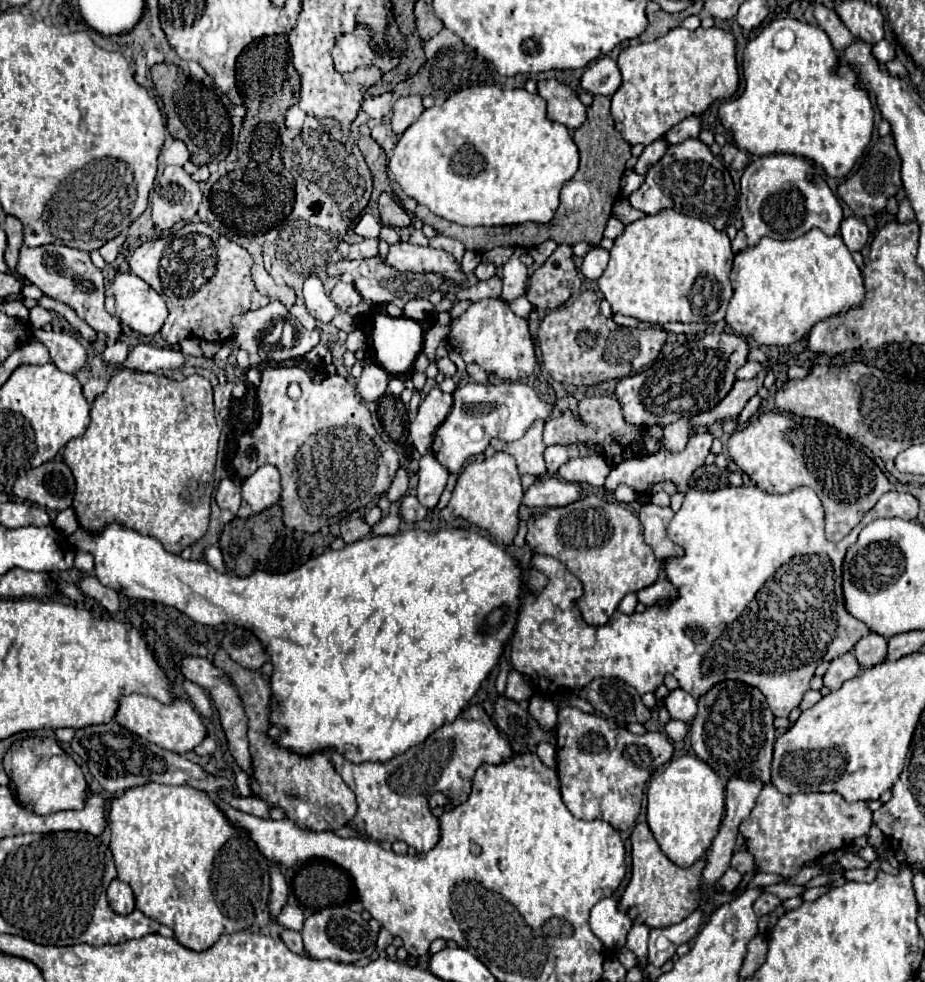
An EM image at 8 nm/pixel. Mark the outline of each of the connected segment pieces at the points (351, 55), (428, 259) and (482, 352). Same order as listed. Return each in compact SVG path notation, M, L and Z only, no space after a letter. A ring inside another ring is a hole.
M359 26L353 34L337 38L337 44L333 48L333 60L339 72L349 72L367 64L377 64L381 72L389 72L399 64L401 54L393 52L391 58L377 56L377 52L373 52L373 48L369 46L369 30Z
M409 242L391 244L385 262L399 272L433 272L451 282L455 288L467 280L461 264L453 260L453 256L429 246L413 246Z
M479 300L473 302L461 318L457 318L447 336L453 350L461 352L465 362L477 362L487 374L497 380L523 380L533 374L537 356L529 326L525 318L519 318L501 300Z

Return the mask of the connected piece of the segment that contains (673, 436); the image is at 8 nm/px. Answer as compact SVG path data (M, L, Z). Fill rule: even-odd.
M681 418L673 424L663 426L663 440L661 440L663 450L683 452L687 442L689 442L689 418Z

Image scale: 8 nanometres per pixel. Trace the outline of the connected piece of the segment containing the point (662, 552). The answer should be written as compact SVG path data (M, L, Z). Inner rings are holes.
M645 504L639 512L639 518L643 522L645 528L645 542L653 548L657 560L667 560L667 558L679 558L685 552L675 546L669 538L667 538L667 526L673 518L673 510L671 508L659 508L655 504Z

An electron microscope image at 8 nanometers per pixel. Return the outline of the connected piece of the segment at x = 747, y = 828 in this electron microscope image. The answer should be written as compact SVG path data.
M769 782L763 786L753 812L741 822L739 832L745 838L745 848L755 858L757 872L777 874L789 880L797 876L803 864L835 852L851 844L857 836L867 834L871 822L871 810L865 802L849 804L837 792L783 794L773 788L773 782Z

